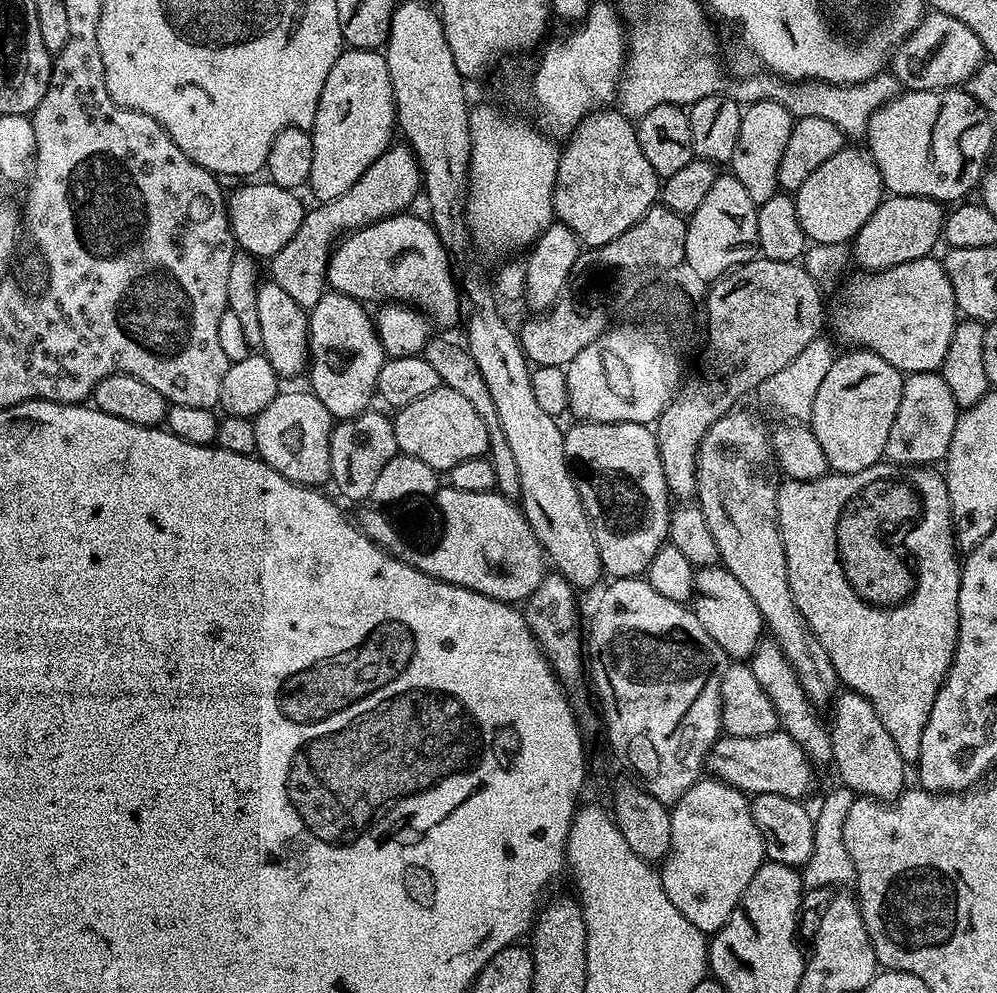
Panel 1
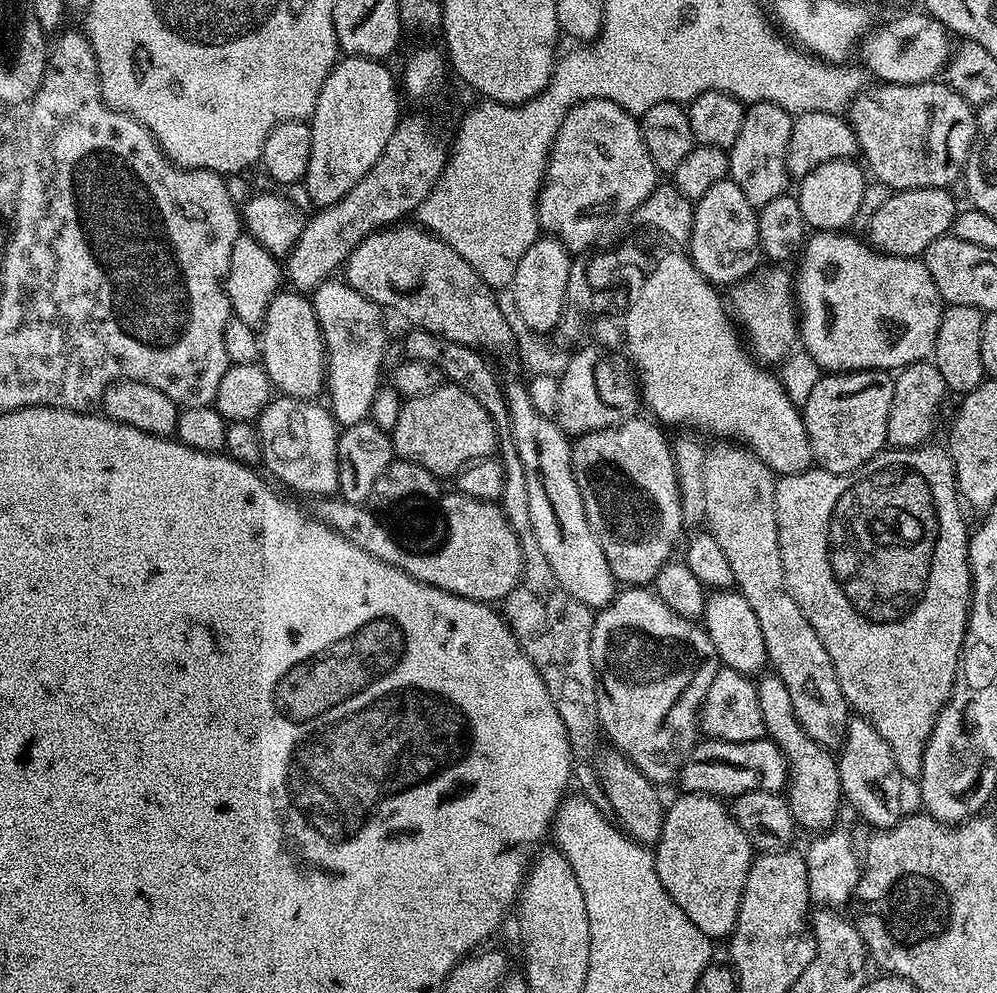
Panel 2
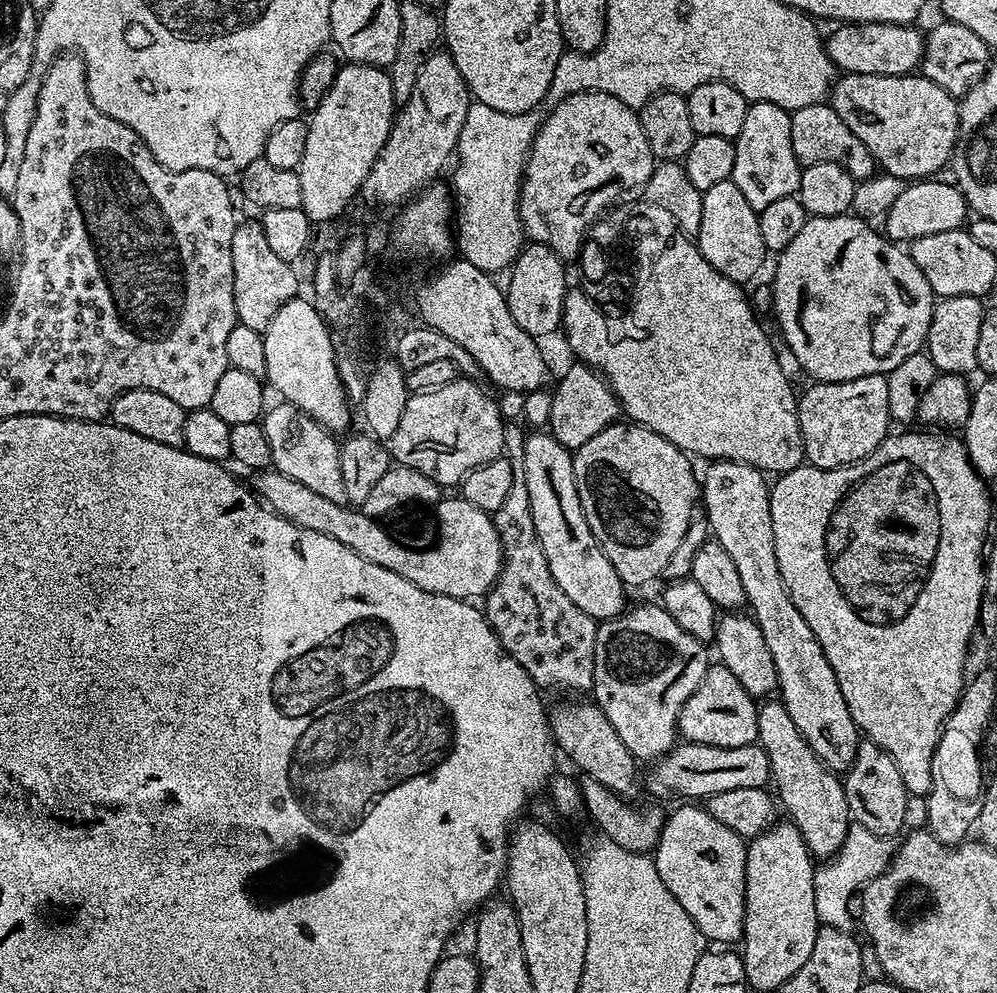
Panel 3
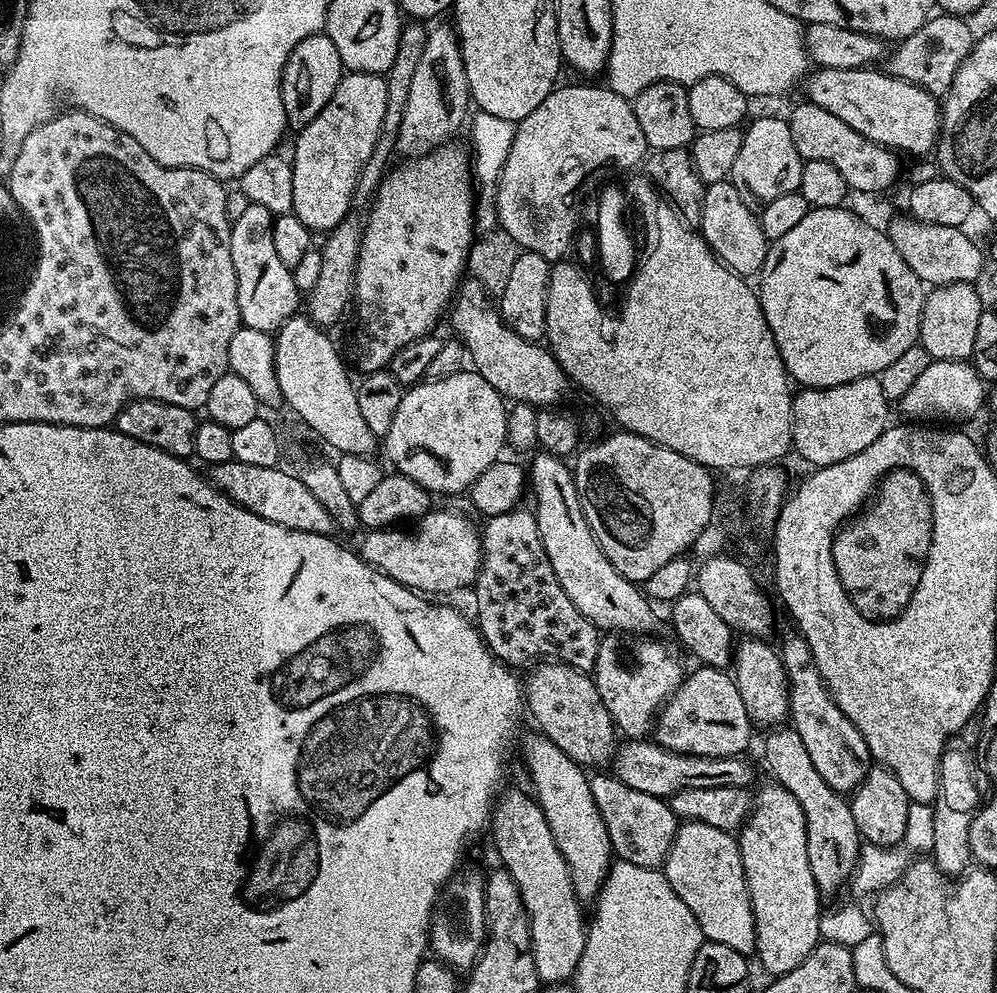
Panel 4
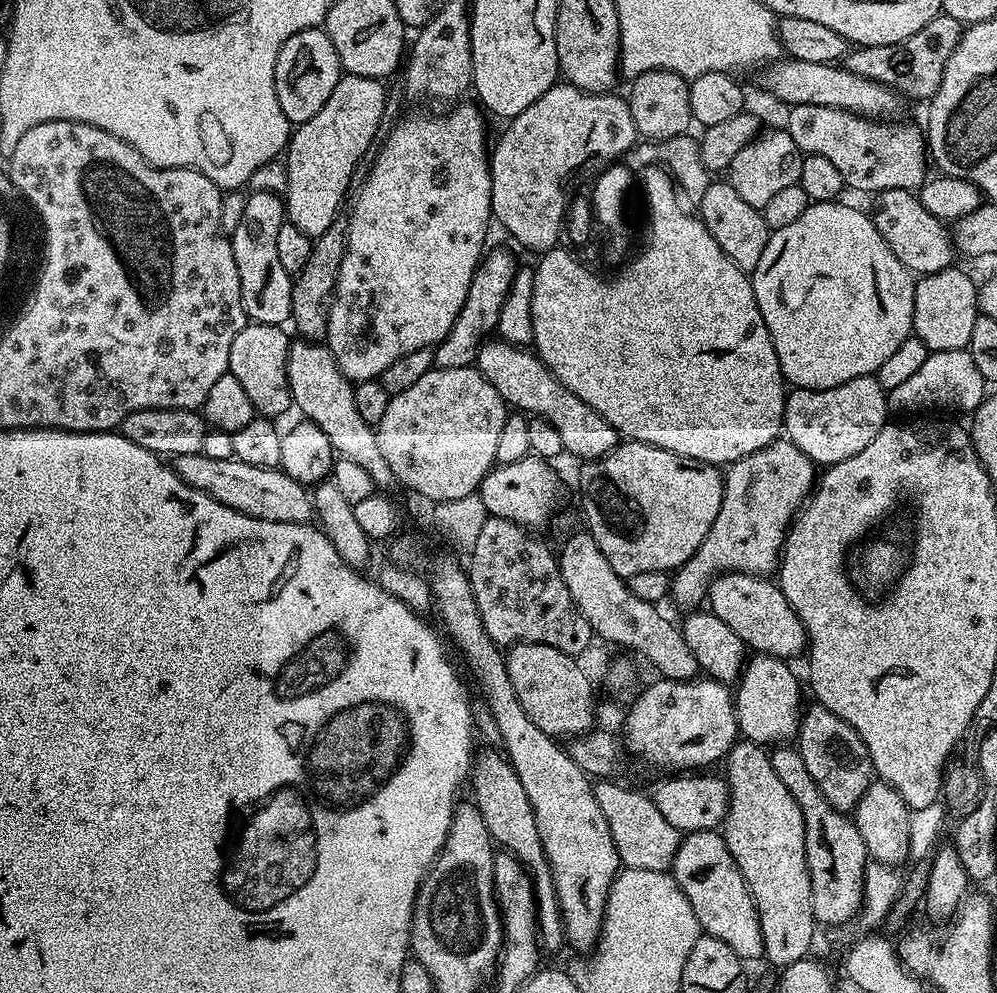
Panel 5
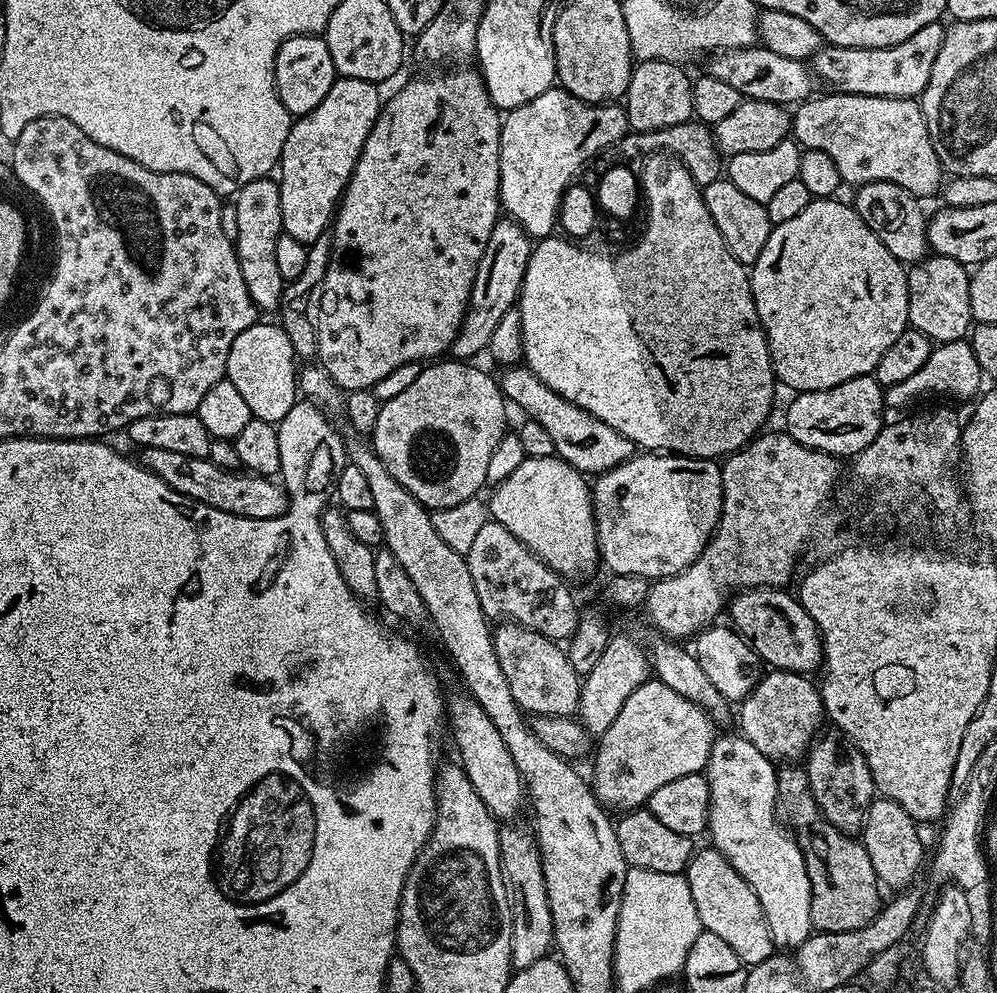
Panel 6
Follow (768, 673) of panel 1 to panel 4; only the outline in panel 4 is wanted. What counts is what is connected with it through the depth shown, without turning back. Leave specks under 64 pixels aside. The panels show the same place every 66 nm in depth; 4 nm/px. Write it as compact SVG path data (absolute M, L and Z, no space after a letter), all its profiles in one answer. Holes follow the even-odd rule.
M777 726L765 736L768 737L764 740L764 764L772 775L769 777L790 790L790 794L794 794L795 800L802 806L802 814L806 818L806 854L816 889L828 894L843 884L845 887L862 847L862 837L854 822L851 803L841 793L826 786L822 774L814 770L814 762L810 762L810 754L806 754L806 746L802 746L802 738L798 738L795 728Z

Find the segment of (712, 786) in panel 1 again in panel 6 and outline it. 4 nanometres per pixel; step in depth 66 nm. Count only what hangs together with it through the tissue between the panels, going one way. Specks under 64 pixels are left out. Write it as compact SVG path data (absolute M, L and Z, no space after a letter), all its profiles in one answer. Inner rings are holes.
M711 846L697 851L686 869L690 895L694 897L694 907L698 909L698 918L703 931L718 934L745 966L758 962L766 962L766 958L774 955L774 945L770 938L770 926L766 922L766 914L762 914L762 902L758 902L758 894L750 890L750 886L728 864L727 858L719 850Z

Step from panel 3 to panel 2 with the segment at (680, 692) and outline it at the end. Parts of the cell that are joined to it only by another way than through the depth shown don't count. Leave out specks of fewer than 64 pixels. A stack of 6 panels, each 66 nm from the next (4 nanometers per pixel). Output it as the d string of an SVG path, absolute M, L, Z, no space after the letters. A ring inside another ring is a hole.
M628 586L617 591L606 607L595 613L590 658L596 671L598 714L603 735L612 739L611 747L623 754L647 780L657 786L665 786L671 780L673 783L679 777L680 767L696 748L700 708L722 666L714 642L710 642L707 632L697 621L674 614L674 610L647 587Z

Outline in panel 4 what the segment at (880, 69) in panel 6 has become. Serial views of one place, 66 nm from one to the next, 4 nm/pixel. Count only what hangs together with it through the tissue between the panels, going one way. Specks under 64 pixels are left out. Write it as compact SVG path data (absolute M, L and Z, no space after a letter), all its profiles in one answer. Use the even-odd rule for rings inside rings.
M929 15L921 28L895 45L896 53L887 57L886 71L914 86L922 86L922 90L926 90L931 96L943 97L952 91L954 74L972 53L974 35L972 36L972 28L968 23L962 16Z

